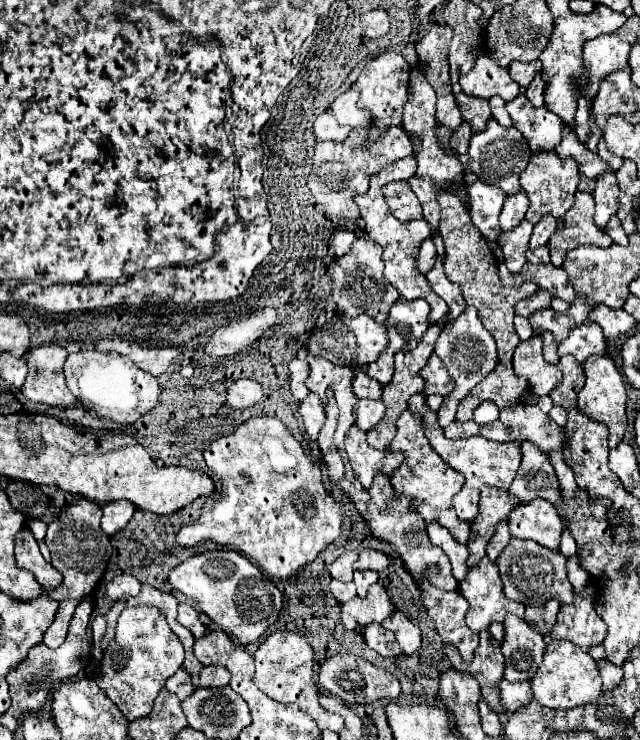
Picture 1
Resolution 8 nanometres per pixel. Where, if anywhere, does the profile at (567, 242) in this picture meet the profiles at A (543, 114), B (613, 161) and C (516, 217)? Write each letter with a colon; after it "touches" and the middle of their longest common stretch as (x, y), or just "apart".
A: apart
B: apart
C: apart

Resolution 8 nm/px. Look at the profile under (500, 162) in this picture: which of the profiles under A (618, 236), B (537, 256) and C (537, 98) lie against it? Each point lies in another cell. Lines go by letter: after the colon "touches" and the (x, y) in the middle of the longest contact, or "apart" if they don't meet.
A: apart
B: apart
C: apart

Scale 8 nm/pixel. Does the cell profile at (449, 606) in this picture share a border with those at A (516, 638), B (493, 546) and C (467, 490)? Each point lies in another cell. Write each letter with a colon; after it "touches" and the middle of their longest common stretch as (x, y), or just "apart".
A: apart
B: apart
C: apart

